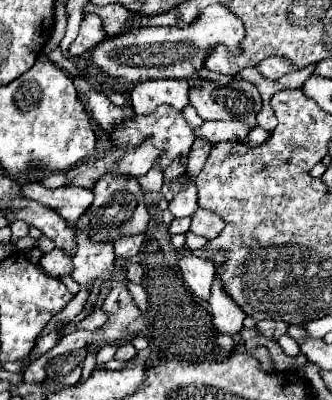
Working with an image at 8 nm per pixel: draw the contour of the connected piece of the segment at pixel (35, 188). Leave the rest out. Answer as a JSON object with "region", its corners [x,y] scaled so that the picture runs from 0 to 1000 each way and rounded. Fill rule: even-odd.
{"region":[[[75,458],[69,468],[87,498],[136,508],[166,533],[178,533],[184,548],[196,548],[202,558],[226,558],[280,508],[280,478],[256,468],[196,463],[178,473],[142,473],[123,458]]]}

